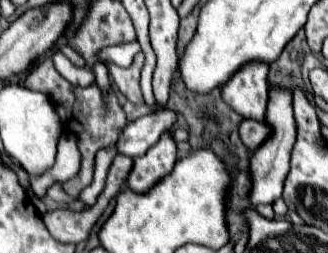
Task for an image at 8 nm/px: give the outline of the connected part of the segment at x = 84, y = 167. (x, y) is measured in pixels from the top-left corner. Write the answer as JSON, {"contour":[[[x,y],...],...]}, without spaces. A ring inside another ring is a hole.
{"contour":[[[49,58],[45,60],[39,60],[31,70],[29,70],[29,76],[25,78],[25,86],[31,88],[31,90],[37,90],[37,92],[43,92],[55,112],[59,114],[61,118],[61,124],[67,132],[75,134],[77,136],[77,144],[79,144],[79,152],[81,152],[81,168],[77,172],[77,176],[73,176],[73,180],[65,180],[61,184],[61,188],[71,196],[71,198],[79,198],[81,190],[87,188],[93,180],[93,160],[95,160],[95,152],[101,150],[101,148],[109,148],[117,142],[117,136],[121,132],[121,128],[127,124],[127,118],[125,118],[125,112],[123,108],[119,106],[117,102],[117,96],[113,92],[113,88],[109,88],[109,92],[105,94],[97,84],[91,84],[87,88],[79,88],[79,86],[73,86],[71,82],[67,82],[53,66],[53,62]]]}

